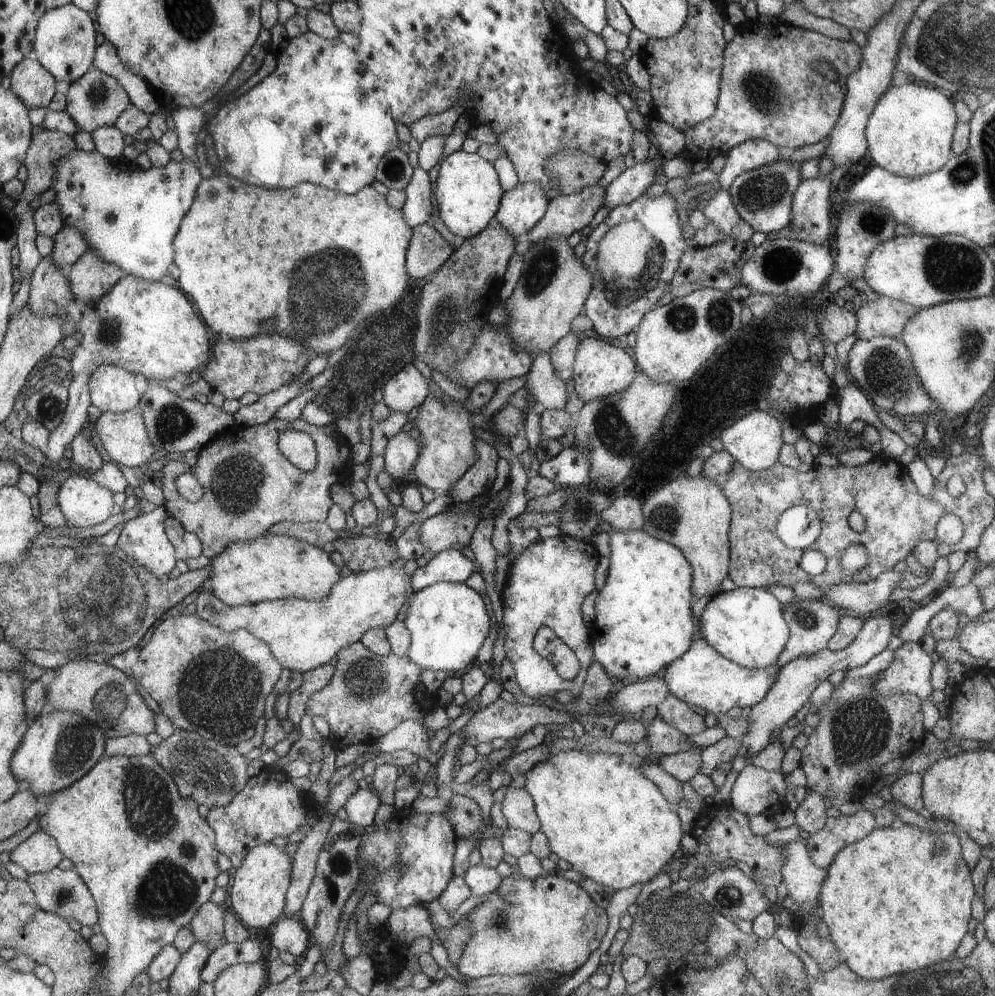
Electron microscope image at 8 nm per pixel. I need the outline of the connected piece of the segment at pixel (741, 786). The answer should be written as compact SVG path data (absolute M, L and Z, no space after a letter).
M749 762L739 772L730 793L732 808L748 818L758 814L773 817L788 809L786 777L782 771L767 771Z

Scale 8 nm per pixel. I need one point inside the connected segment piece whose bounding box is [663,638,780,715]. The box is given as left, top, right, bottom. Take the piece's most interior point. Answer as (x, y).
(702, 677)

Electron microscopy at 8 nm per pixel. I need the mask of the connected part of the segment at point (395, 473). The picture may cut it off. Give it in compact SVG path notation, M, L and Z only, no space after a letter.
M399 432L388 441L384 451L385 471L391 478L412 478L416 459L420 454L419 442L409 433Z

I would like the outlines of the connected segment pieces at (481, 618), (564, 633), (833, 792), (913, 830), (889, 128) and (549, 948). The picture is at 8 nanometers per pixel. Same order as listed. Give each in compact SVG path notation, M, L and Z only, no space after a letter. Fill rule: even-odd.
M437 582L419 590L410 600L404 618L411 634L408 658L422 670L443 670L454 675L470 666L490 632L484 598L466 583Z
M557 535L544 539L534 540L530 546L512 562L510 566L510 576L506 588L502 590L502 610L503 623L501 624L506 631L504 634L504 652L512 666L514 666L514 674L518 686L522 688L522 692L530 698L544 698L544 696L554 696L561 690L568 690L572 694L572 700L580 697L582 694L583 685L586 683L588 674L588 664L584 664L584 656L580 656L580 652L576 652L576 648L592 648L588 630L584 626L582 620L581 606L584 598L594 590L594 570L598 564L598 552L594 550L592 542L585 540L578 540L576 537L570 535ZM540 628L550 628L568 648L574 651L578 657L581 667L580 672L576 678L566 679L562 678L550 660L546 660L540 656L533 646L535 632Z
M878 673L864 678L843 679L838 686L834 686L832 698L820 708L820 721L814 731L808 736L808 744L801 750L801 760L799 767L806 775L806 788L821 794L831 801L832 806L839 807L846 802L860 802L858 796L864 796L868 790L858 790L856 786L860 780L876 780L879 778L879 770L887 762L904 758L911 755L915 750L920 749L924 738L924 728L922 728L922 708L920 708L920 698L911 694L891 694L882 696L874 690L874 682L878 678Z
M897 823L888 828L874 829L862 840L849 844L836 854L836 858L827 868L827 878L824 879L823 886L820 889L819 909L822 910L821 921L826 935L836 946L836 950L846 956L844 963L852 969L852 972L866 980L882 980L900 973L931 967L933 964L944 962L955 955L956 949L968 932L968 922L971 918L970 904L972 904L972 899L976 894L970 876L971 868L966 864L961 848L960 838L957 834L926 832L926 830L920 830L920 828Z
M915 80L904 86L891 86L868 119L866 136L872 160L878 167L906 178L940 170L953 156L951 148L958 120L952 102L942 90L918 86Z
M519 871L512 872L498 891L487 894L486 900L468 913L468 918L472 922L472 936L460 955L458 970L462 978L470 980L492 975L539 975L548 970L558 975L572 974L602 944L608 932L605 909L600 908L578 883L564 880L558 874L545 873L536 880L529 880L522 878Z

